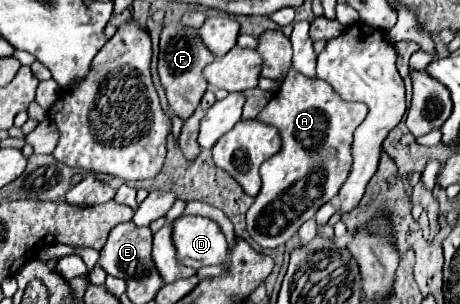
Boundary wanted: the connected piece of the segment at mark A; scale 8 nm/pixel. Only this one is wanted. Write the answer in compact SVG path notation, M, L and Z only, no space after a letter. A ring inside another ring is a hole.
M296 70L288 72L280 90L258 114L258 120L278 128L284 140L282 152L262 164L262 190L246 214L248 234L262 248L286 244L322 204L338 194L352 166L352 134L364 122L366 112L368 108L364 104L346 102L336 96L328 82L308 78Z

